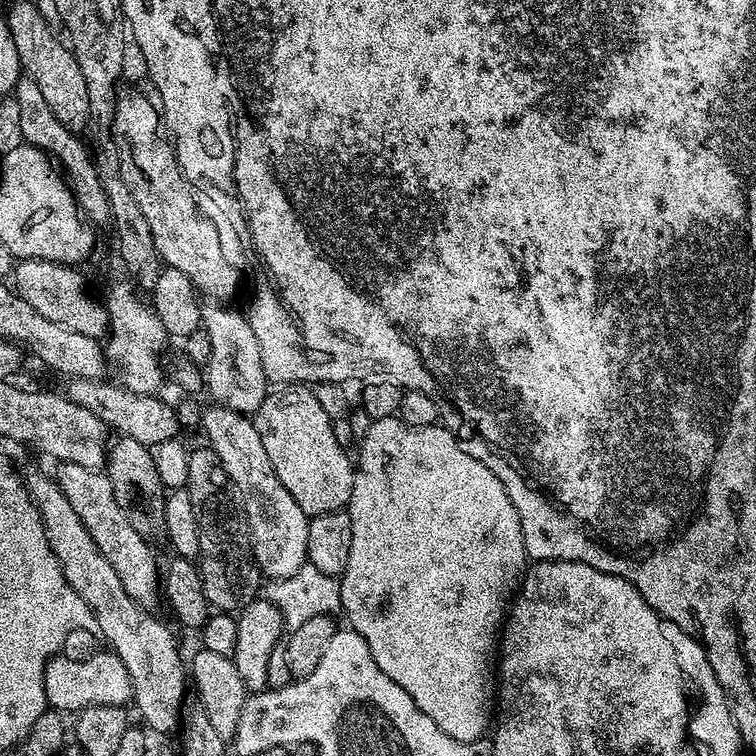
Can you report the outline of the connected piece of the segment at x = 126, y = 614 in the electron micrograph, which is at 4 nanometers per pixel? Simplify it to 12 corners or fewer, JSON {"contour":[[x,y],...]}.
{"contour":[[51,475],[26,487],[46,542],[122,658],[153,733],[175,733],[190,676]]}

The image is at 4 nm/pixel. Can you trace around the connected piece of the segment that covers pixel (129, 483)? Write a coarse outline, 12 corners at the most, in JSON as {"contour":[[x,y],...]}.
{"contour":[[117,435],[106,474],[130,526],[165,539],[166,489],[156,457]]}

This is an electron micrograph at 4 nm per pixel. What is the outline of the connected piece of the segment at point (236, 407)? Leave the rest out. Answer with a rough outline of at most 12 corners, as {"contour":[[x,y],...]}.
{"contour":[[200,309],[210,338],[205,389],[215,405],[253,415],[268,393],[247,315]]}

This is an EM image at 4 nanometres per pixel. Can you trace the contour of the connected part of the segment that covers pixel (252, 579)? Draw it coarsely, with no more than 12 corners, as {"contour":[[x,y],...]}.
{"contour":[[188,453],[198,571],[209,605],[236,614],[262,588],[222,458]]}

